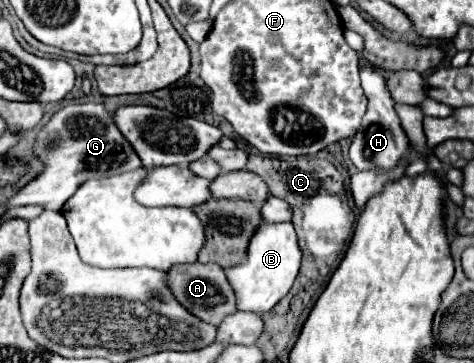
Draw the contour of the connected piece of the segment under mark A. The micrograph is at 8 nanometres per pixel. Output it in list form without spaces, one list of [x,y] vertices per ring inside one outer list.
[[[177,264],[177,268],[169,270],[169,288],[173,288],[177,300],[195,316],[201,320],[219,326],[221,320],[233,312],[237,312],[235,306],[235,294],[231,284],[225,278],[225,270],[217,264]]]

